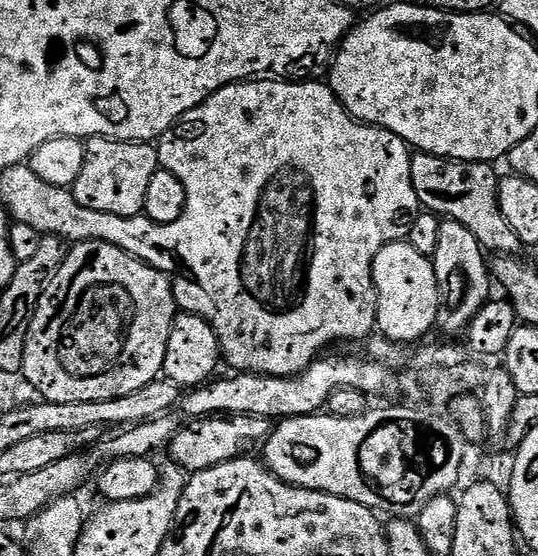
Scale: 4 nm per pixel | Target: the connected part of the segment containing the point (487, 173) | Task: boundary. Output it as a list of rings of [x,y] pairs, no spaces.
[[[415,152],[411,156],[412,185],[419,204],[427,211],[445,220],[452,220],[472,231],[485,252],[492,255],[515,256],[522,249],[515,232],[507,225],[499,207],[499,174],[489,162],[452,161],[432,156],[431,153]]]

